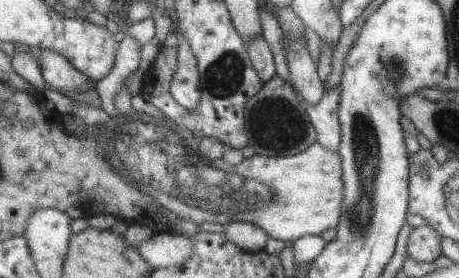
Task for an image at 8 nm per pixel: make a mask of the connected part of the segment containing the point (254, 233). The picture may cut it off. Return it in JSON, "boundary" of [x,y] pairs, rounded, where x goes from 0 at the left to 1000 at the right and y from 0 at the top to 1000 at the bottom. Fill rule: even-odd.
{"boundary":[[[501,795],[481,809],[490,820],[486,845],[495,867],[508,871],[508,881],[536,906],[573,899],[586,856],[573,824],[538,795]]]}

